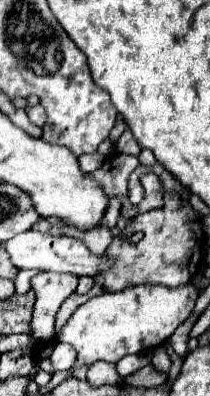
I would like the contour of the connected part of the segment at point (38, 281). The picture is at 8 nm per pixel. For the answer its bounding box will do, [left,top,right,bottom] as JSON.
[30,273,79,343]

